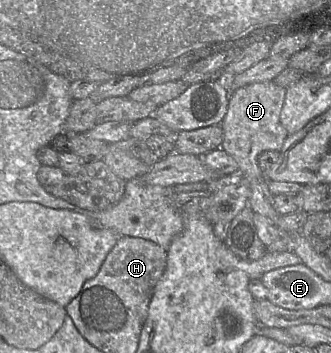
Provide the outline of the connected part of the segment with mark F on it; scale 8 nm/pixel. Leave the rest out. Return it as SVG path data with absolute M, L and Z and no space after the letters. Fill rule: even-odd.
M273 81L254 83L233 90L230 95L227 113L221 123L223 141L220 148L232 156L238 164L239 174L248 180L251 197L248 206L276 223L280 214L273 206L273 198L268 181L258 166L258 156L264 151L280 151L288 132L280 123L280 114L286 95L286 88Z

